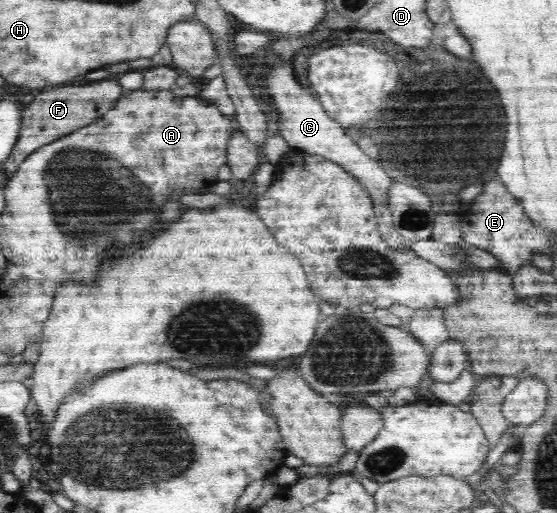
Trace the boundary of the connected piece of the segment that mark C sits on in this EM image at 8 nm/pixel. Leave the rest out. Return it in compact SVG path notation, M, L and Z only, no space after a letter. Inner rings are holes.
M291 63L282 64L276 70L269 70L267 89L270 98L283 118L283 123L274 130L275 133L284 138L291 150L300 151L309 155L318 156L321 159L330 161L331 164L338 165L346 174L350 174L358 181L358 185L368 193L372 201L374 220L376 228L386 245L395 251L404 251L406 242L401 234L392 227L392 217L388 209L388 182L390 177L382 170L382 165L378 161L366 156L359 145L350 138L349 130L345 129L337 120L328 114L322 106L320 99L309 89L304 89L296 80ZM348 130L348 132L346 132Z

